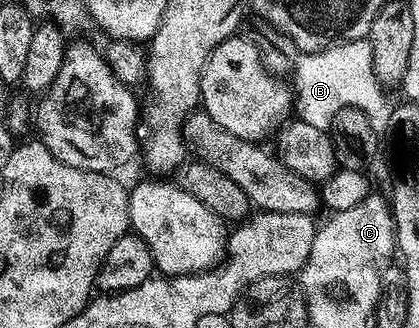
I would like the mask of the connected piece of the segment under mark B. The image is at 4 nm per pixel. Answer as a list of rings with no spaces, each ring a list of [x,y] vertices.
[[[341,42],[328,50],[318,50],[315,54],[300,53],[298,57],[293,62],[293,110],[298,121],[330,131],[337,112],[343,108],[357,108],[369,116],[369,124],[373,124],[381,136],[388,133],[393,102],[387,99],[388,91],[375,75],[370,42]]]

